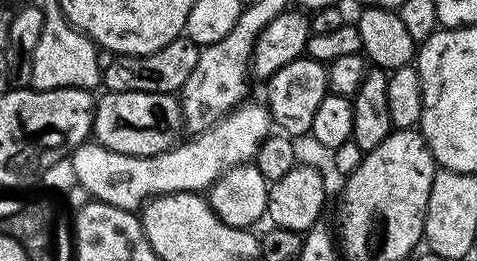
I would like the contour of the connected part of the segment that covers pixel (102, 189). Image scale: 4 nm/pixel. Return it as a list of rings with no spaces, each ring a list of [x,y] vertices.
[[[249,104],[238,105],[207,131],[190,136],[190,141],[182,140],[172,149],[150,157],[123,155],[90,139],[71,154],[77,184],[90,192],[92,200],[119,207],[128,213],[144,209],[152,197],[207,191],[229,169],[250,164],[256,158],[259,147],[271,136],[268,108],[264,104]]]

